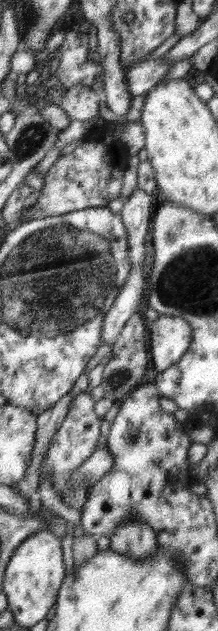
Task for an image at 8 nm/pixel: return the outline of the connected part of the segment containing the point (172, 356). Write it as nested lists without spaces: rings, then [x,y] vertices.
[[[161,315],[146,326],[151,340],[151,356],[157,372],[163,372],[179,362],[189,351],[193,329],[181,318]]]

